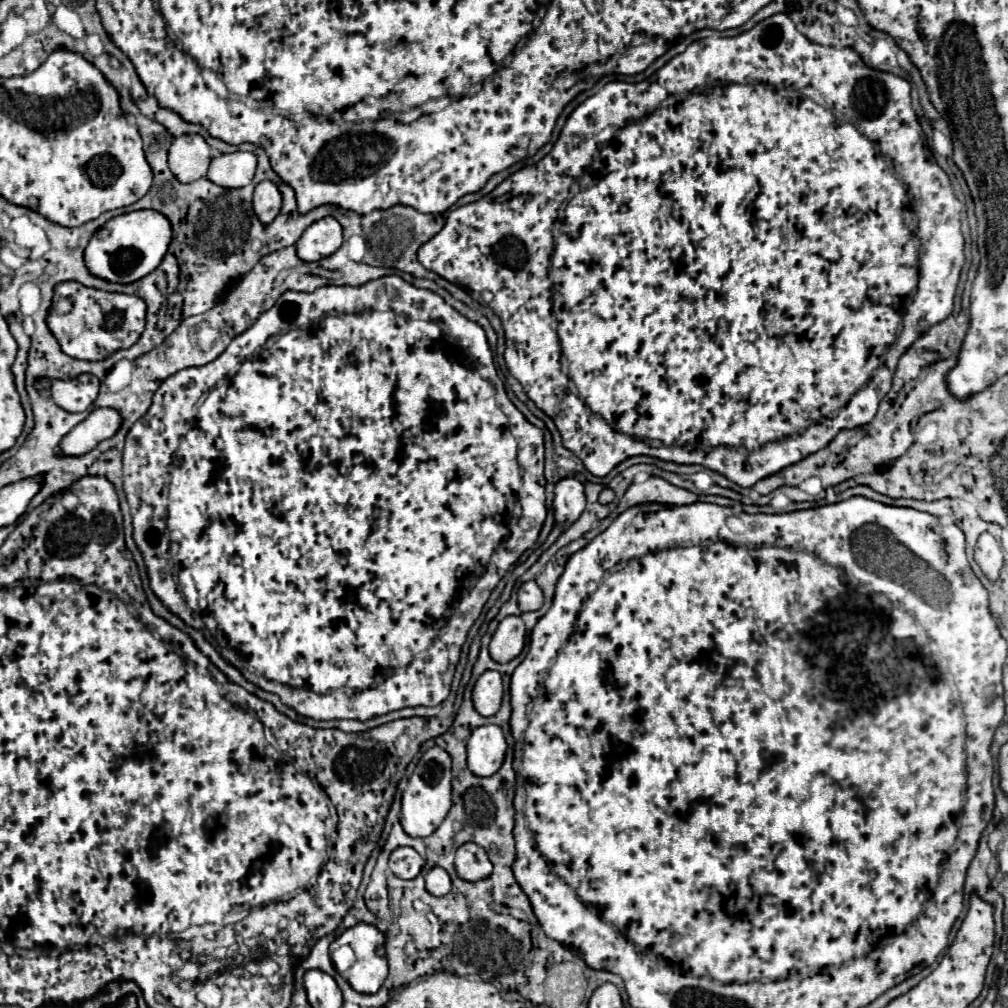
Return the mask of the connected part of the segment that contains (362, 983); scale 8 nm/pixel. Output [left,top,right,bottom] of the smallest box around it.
[334,923,388,993]

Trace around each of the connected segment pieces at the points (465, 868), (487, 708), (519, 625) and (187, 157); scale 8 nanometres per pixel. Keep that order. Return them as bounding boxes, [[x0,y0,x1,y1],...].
[[454,843,492,881],[472,671,502,717],[490,617,526,663],[168,135,212,183]]

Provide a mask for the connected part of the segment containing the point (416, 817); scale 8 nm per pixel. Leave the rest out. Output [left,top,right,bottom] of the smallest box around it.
[400,745,452,837]

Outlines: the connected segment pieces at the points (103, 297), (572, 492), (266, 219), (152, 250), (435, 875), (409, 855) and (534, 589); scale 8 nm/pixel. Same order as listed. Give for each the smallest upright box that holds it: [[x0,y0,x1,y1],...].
[[46,281,146,361],[554,477,586,529],[252,181,282,225],[84,209,172,285],[426,867,452,897],[388,847,424,879],[518,581,542,613]]

